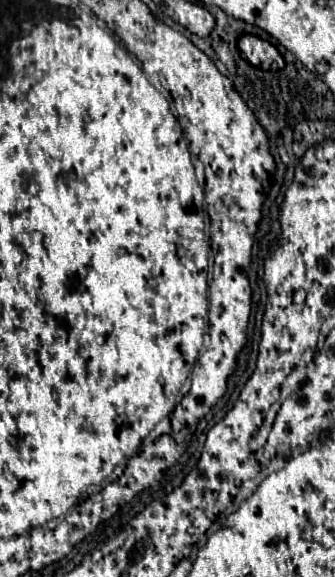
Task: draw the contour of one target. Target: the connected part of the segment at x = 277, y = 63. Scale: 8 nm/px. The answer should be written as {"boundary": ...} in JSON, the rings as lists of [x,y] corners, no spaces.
{"boundary":[[[242,35],[238,39],[238,49],[240,49],[240,55],[250,65],[260,67],[264,71],[276,71],[276,69],[282,69],[284,67],[284,59],[278,53],[278,49],[272,43],[262,41],[260,37]]]}

